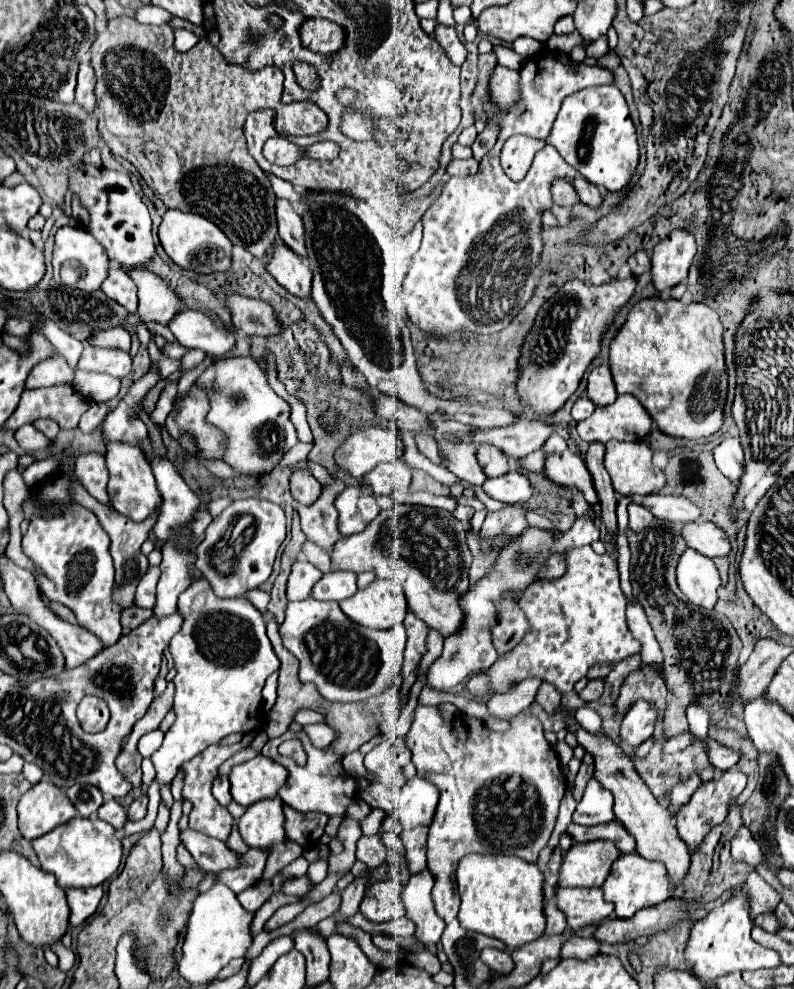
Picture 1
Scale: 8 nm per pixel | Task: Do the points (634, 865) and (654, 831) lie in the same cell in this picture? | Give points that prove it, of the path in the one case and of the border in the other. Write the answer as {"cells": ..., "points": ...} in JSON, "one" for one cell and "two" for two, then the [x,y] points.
{"cells":"two","points":[[622,853],[637,853],[639,856],[642,856],[647,860],[660,862],[666,868],[668,879],[672,881],[673,888]]}

